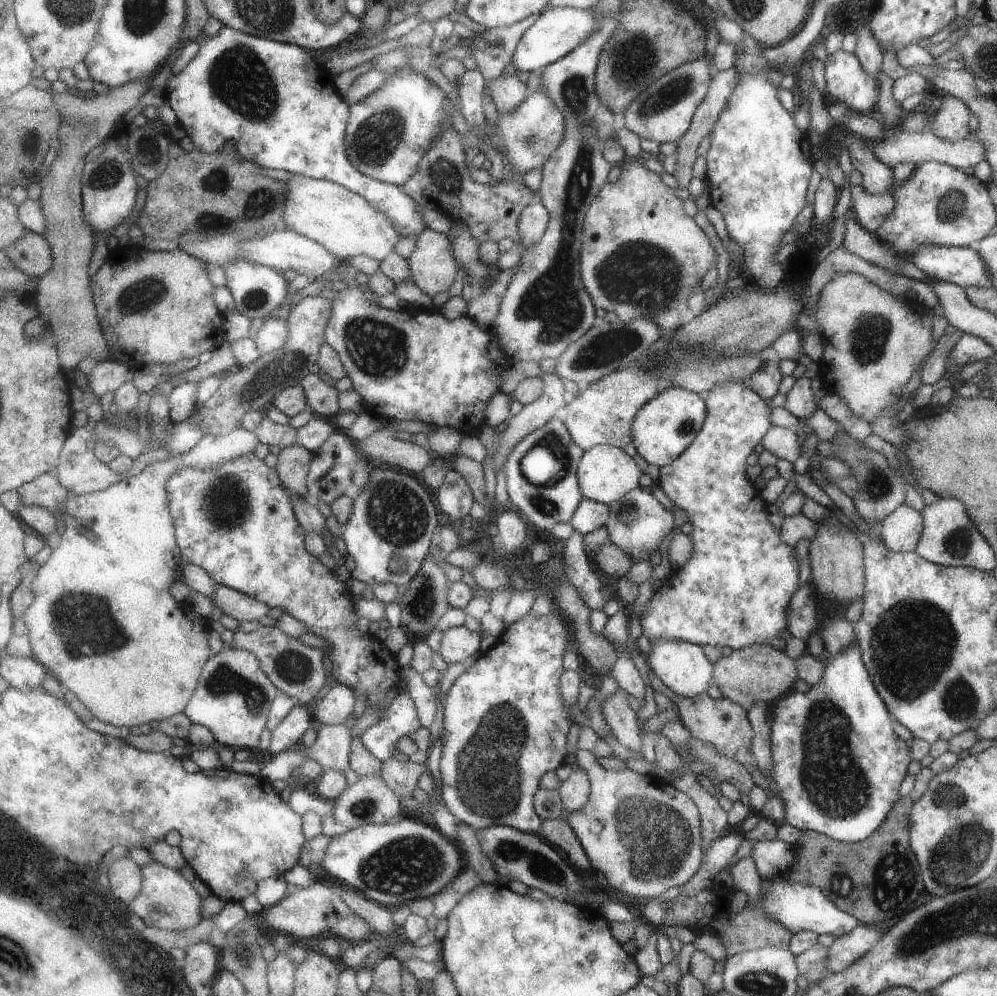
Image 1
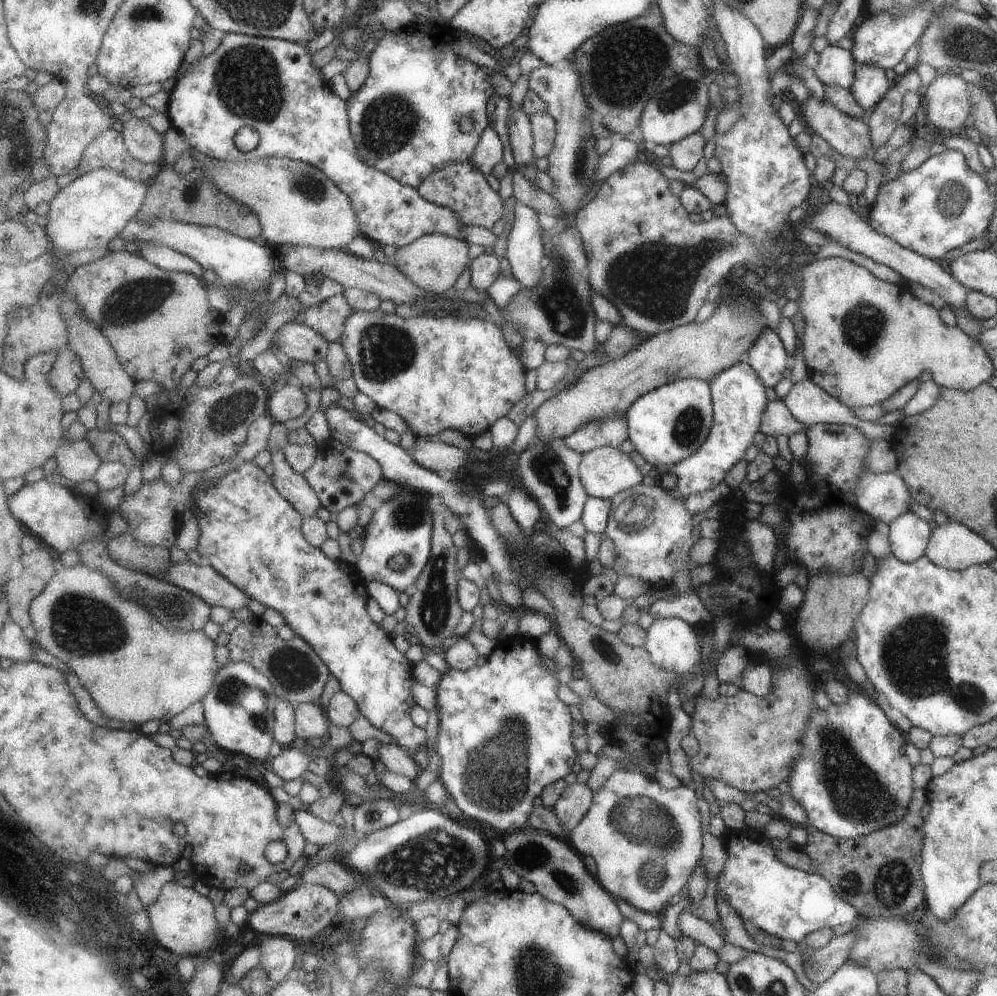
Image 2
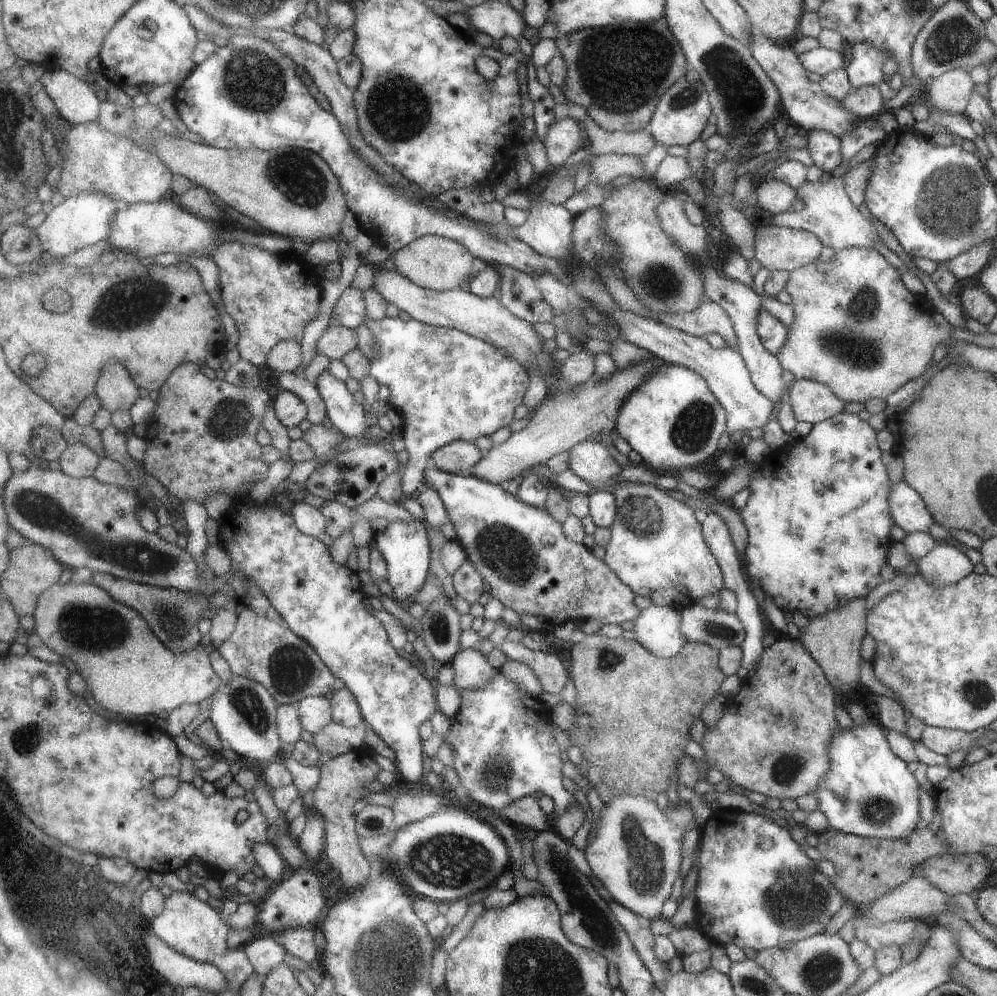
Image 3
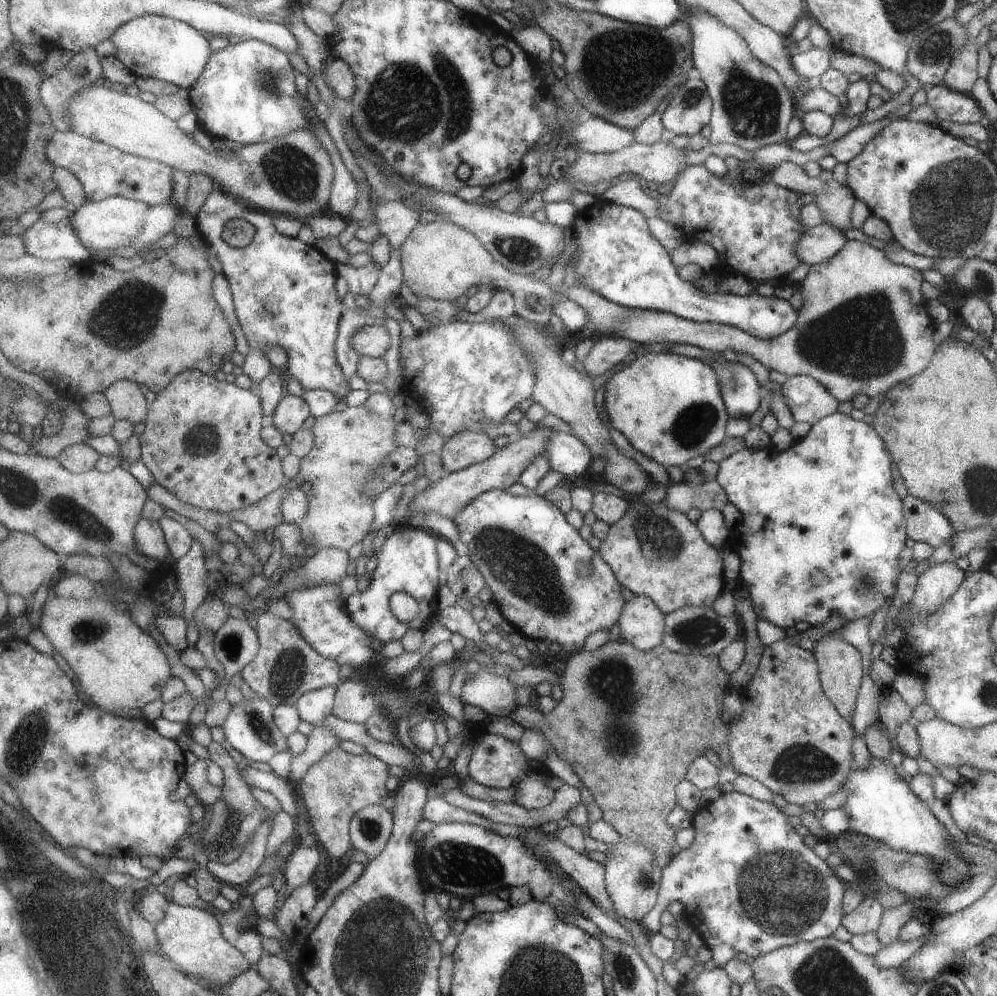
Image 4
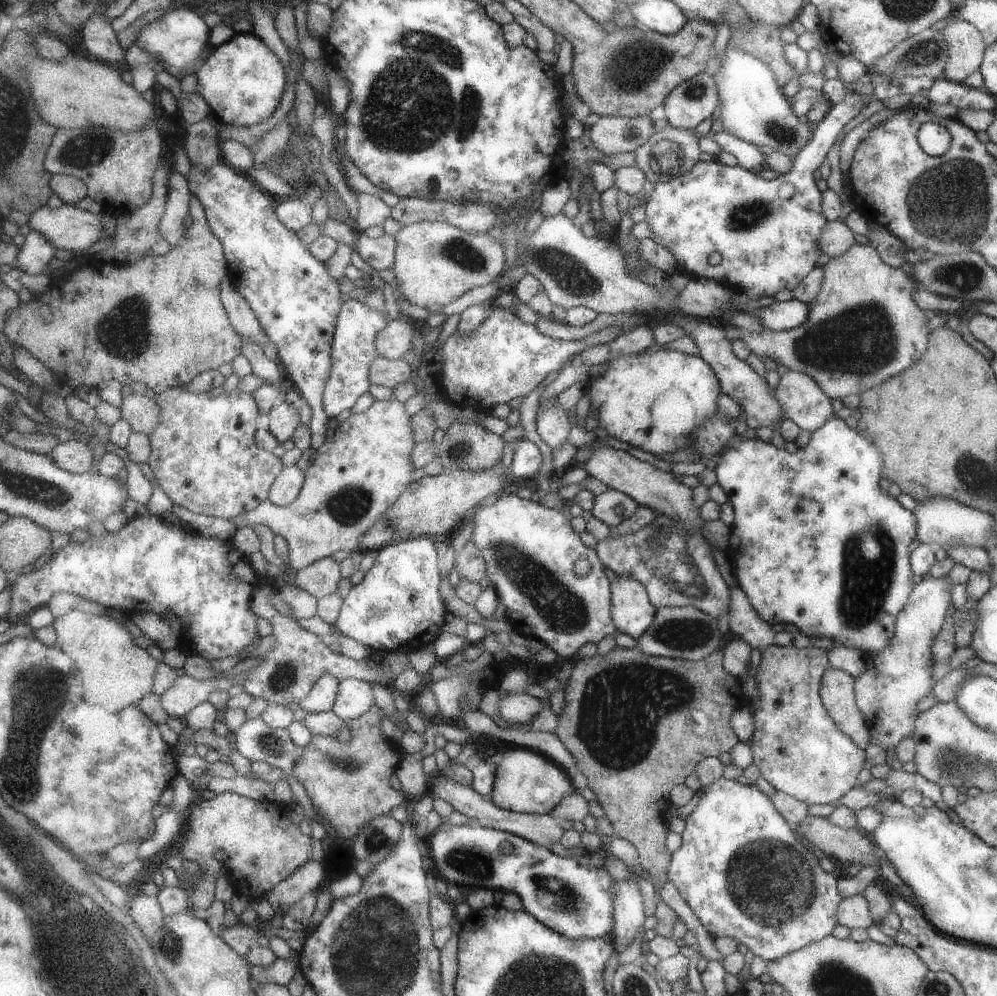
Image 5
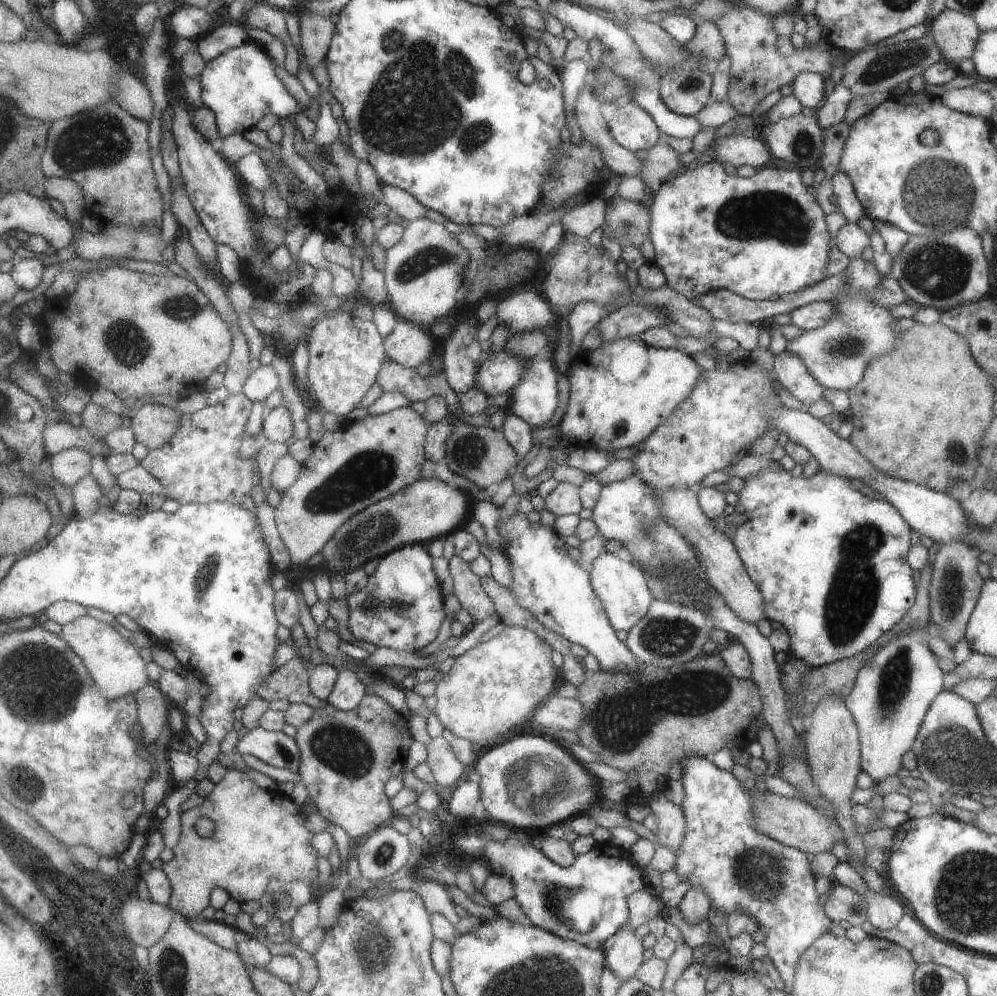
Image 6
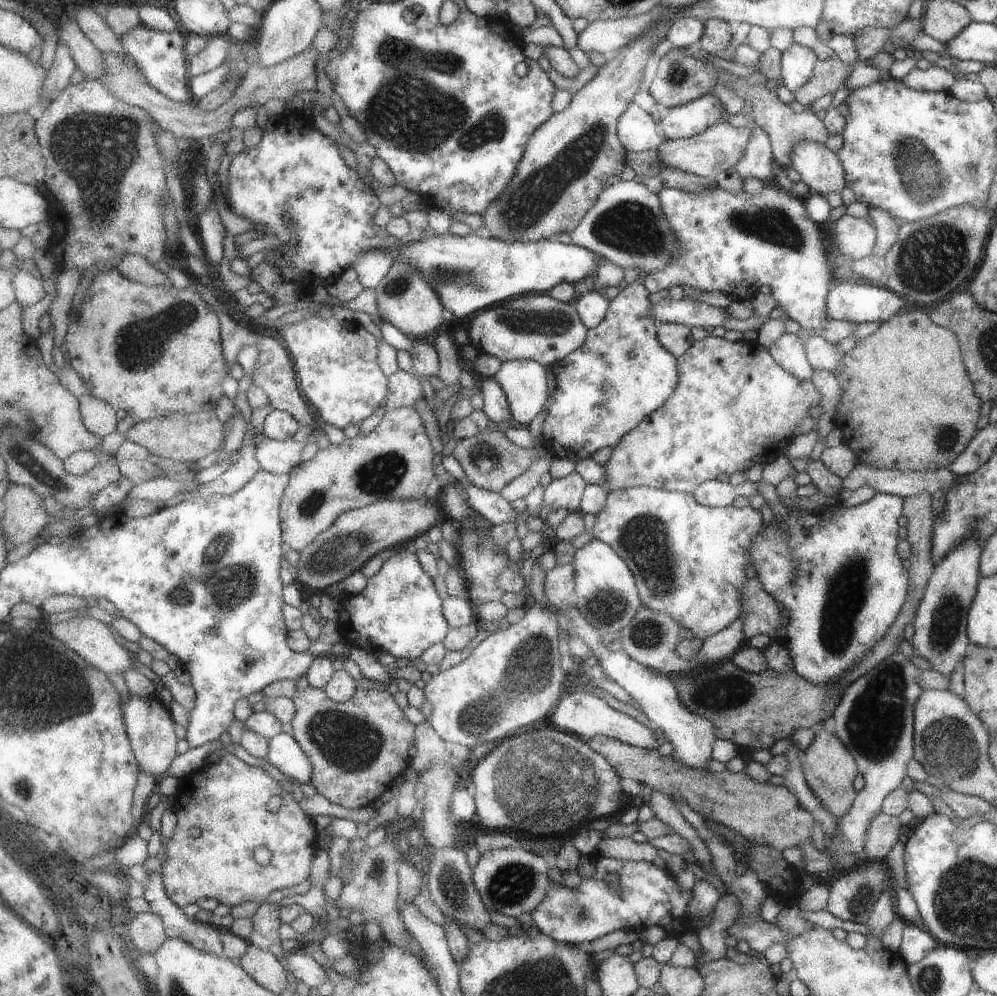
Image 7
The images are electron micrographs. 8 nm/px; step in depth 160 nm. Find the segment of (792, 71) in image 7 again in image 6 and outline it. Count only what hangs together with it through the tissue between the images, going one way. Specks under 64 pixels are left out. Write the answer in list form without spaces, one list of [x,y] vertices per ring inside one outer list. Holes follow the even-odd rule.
[[[800,72],[792,78],[791,95],[793,95],[800,106],[816,110],[823,100],[824,78],[814,72]]]

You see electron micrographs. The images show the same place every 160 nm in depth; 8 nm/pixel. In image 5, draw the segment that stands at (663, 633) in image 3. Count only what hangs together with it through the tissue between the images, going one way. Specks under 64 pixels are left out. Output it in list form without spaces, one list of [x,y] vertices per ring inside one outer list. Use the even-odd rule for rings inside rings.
[[[617,576],[612,580],[612,619],[618,632],[626,633],[638,642],[651,626],[657,607],[650,599],[648,588],[633,577]]]

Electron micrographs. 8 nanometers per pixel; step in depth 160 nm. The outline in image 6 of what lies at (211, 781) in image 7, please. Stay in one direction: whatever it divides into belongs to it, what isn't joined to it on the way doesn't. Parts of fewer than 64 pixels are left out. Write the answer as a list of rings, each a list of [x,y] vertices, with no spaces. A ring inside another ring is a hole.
[[[229,769],[225,776],[214,785],[214,789],[209,794],[207,798],[204,798],[202,805],[197,805],[192,807],[180,816],[181,822],[181,834],[178,840],[178,843],[173,847],[173,858],[161,864],[161,868],[167,874],[167,878],[171,883],[171,900],[169,906],[177,913],[183,915],[187,919],[197,919],[198,916],[209,906],[209,898],[211,898],[211,892],[215,888],[221,888],[227,894],[229,898],[236,900],[239,903],[247,902],[247,900],[261,900],[264,898],[265,893],[268,891],[269,885],[272,882],[277,882],[281,884],[286,884],[295,881],[303,881],[304,883],[316,886],[317,878],[319,878],[319,868],[317,868],[317,862],[319,862],[320,854],[315,850],[312,840],[314,833],[311,830],[307,830],[305,822],[307,822],[307,814],[303,811],[302,805],[297,805],[293,800],[288,796],[288,794],[283,794],[277,790],[264,789],[255,782],[251,780],[249,776],[242,771],[236,771],[234,769]],[[203,816],[211,819],[215,824],[215,830],[211,838],[202,838],[197,834],[195,830],[195,824],[199,818]]]

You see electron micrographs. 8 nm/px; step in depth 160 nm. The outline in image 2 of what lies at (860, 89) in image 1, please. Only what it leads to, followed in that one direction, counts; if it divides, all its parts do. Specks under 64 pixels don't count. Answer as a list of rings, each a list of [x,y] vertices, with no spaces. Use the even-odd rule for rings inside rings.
[[[828,44],[818,53],[817,64],[812,71],[823,84],[849,89],[855,72],[854,66],[848,50]]]

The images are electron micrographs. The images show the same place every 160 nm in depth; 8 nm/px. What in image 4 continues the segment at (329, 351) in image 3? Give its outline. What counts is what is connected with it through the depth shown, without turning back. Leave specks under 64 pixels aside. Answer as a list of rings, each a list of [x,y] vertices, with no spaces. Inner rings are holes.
[[[383,325],[362,328],[353,338],[354,351],[368,357],[384,357],[391,348],[391,334]]]

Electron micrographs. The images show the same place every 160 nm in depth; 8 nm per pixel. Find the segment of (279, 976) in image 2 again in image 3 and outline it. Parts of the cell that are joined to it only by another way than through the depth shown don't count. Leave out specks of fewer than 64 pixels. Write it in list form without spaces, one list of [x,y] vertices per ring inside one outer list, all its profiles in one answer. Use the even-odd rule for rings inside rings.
[[[271,934],[254,935],[241,948],[247,953],[254,969],[263,976],[269,975],[271,970],[283,963],[285,954],[289,953]]]

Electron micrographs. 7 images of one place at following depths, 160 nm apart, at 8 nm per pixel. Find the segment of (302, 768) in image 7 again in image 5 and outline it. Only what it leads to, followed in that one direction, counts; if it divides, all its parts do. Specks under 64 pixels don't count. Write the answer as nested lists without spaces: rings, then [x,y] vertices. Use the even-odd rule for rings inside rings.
[[[262,716],[246,720],[235,733],[238,752],[249,761],[262,760],[280,768],[285,774],[291,773],[300,756],[300,748],[293,742],[288,728],[275,728],[267,724]]]

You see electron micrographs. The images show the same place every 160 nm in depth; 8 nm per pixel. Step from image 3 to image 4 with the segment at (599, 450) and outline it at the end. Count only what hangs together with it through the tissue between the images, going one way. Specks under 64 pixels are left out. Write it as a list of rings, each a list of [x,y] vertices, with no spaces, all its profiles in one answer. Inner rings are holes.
[[[562,431],[552,436],[548,451],[553,470],[565,476],[581,476],[589,472],[587,468],[594,457],[592,450],[577,435]]]

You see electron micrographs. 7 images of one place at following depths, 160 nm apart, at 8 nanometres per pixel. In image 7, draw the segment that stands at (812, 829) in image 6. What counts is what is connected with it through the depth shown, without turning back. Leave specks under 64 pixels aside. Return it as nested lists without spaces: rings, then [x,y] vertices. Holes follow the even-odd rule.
[[[599,735],[589,739],[588,743],[617,769],[621,778],[645,783],[653,790],[665,793],[672,801],[682,799],[705,819],[736,830],[748,841],[782,851],[811,837],[812,816],[785,785],[773,781],[755,782],[744,770],[733,773],[692,769],[672,755],[663,758],[657,749],[642,749],[611,737]]]

